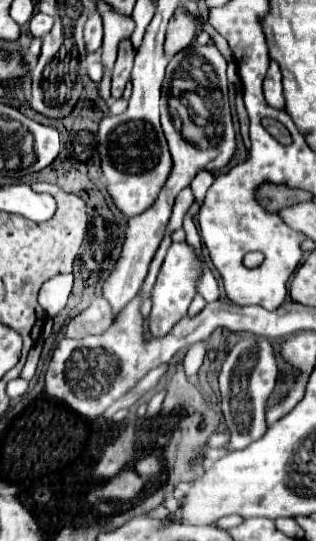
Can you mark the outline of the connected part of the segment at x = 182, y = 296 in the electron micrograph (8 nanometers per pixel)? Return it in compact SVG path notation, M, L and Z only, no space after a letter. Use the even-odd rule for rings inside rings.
M185 241L173 243L165 255L163 267L161 267L155 287L153 287L153 309L149 315L153 337L165 337L185 317L187 307L195 297L195 285L197 285L199 275L201 275L201 265L199 265L193 249Z

